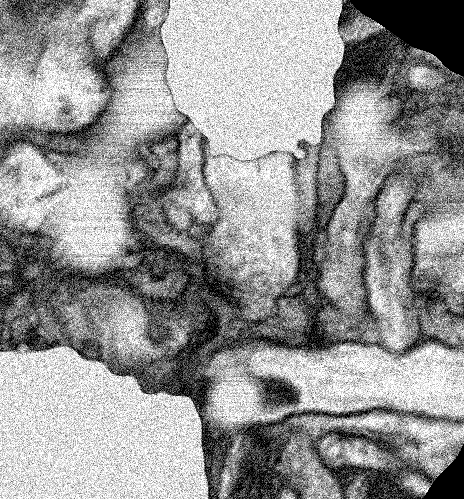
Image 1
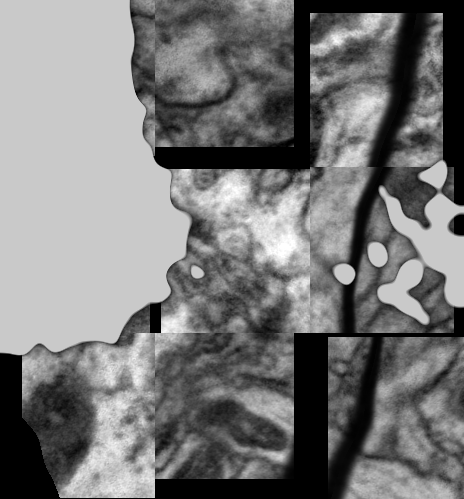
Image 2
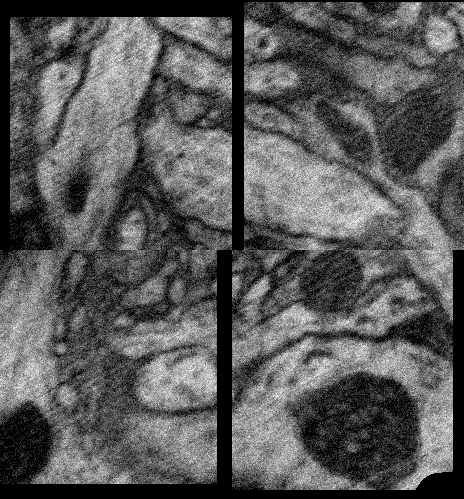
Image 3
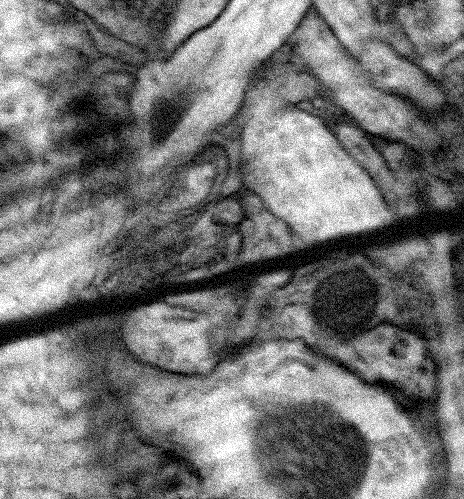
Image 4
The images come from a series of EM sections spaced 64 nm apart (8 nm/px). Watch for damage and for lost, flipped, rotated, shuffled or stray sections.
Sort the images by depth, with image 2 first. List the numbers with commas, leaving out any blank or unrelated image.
2, 1, 4, 3

